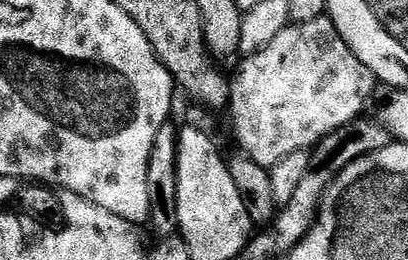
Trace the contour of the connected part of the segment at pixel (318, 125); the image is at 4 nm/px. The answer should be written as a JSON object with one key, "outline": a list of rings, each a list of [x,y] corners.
{"outline":[[[328,16],[319,20],[294,22],[285,26],[283,32],[279,32],[279,36],[275,36],[275,40],[271,40],[271,44],[267,44],[267,48],[263,48],[258,54],[248,55],[244,61],[245,63],[238,68],[237,75],[232,75],[231,78],[227,113],[233,117],[233,134],[237,137],[238,144],[241,145],[240,153],[247,156],[255,164],[266,168],[279,164],[279,160],[283,160],[283,156],[291,156],[291,152],[309,150],[316,146],[318,142],[322,142],[331,132],[343,128],[348,122],[357,121],[358,118],[366,113],[365,101],[368,98],[370,101],[375,94],[375,79],[373,74],[365,67],[363,60],[359,60],[359,56],[355,56],[355,52],[351,52],[351,48],[347,48],[347,40],[343,40],[343,36],[339,36],[335,24]]]}

